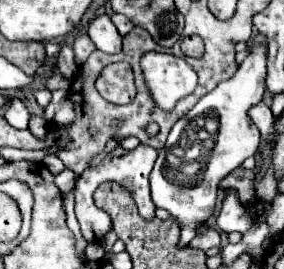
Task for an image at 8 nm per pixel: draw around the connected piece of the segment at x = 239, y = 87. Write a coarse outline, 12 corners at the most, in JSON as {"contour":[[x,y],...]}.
{"contour":[[266,46],[202,96],[168,134],[152,200],[180,246],[214,210],[218,182],[260,134]]}

